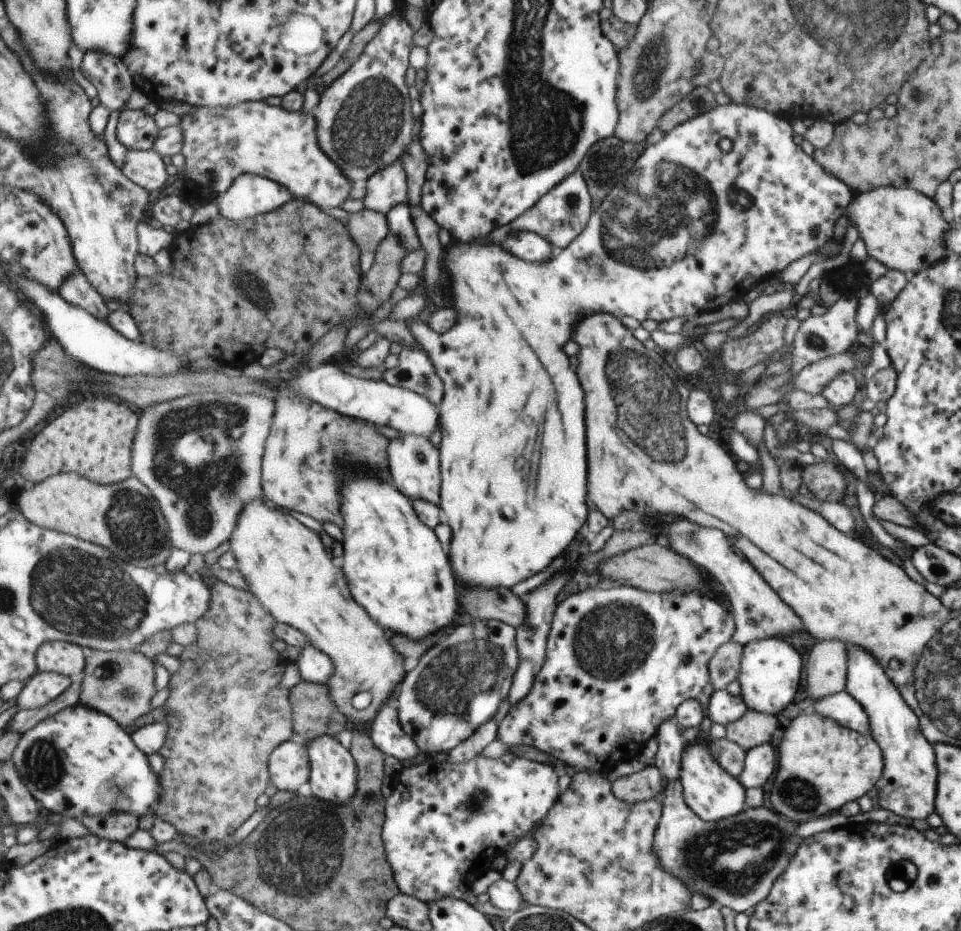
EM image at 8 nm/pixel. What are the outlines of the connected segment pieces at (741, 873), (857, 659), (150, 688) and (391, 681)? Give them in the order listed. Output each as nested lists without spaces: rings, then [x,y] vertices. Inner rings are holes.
[[[678,780],[668,782],[662,793],[664,795],[663,814],[656,828],[654,845],[661,868],[684,881],[685,884],[689,884],[689,892],[701,894],[719,908],[730,908],[736,913],[745,912],[747,908],[753,908],[761,900],[767,899],[773,883],[780,878],[785,868],[792,862],[797,848],[803,842],[801,824],[797,822],[791,824],[783,816],[771,812],[771,809],[763,805],[749,808],[725,820],[703,821],[685,804],[682,786]]]
[[[845,644],[846,682],[843,691],[858,701],[868,715],[870,736],[881,747],[883,774],[876,783],[877,804],[903,818],[925,820],[936,810],[937,768],[932,745],[917,724],[917,716],[901,698],[898,689],[883,674],[883,669],[864,648]]]
[[[139,649],[123,651],[92,650],[88,656],[81,684],[81,703],[113,717],[124,728],[135,726],[153,708],[155,662]]]
[[[259,498],[245,506],[230,541],[231,551],[237,557],[238,569],[243,573],[249,590],[269,609],[275,620],[301,630],[311,645],[331,656],[335,664],[335,674],[329,680],[329,690],[332,693],[332,701],[339,711],[347,716],[350,727],[363,727],[365,723],[371,723],[376,718],[376,712],[385,700],[396,692],[396,687],[405,676],[405,660],[392,644],[385,640],[380,625],[371,620],[365,610],[357,606],[349,596],[349,586],[343,569],[333,566],[333,558],[329,558],[329,552],[321,542],[319,531],[307,528],[293,516],[283,514],[279,507],[269,500]],[[360,692],[370,693],[371,701],[364,709],[355,709],[351,705],[351,698]]]

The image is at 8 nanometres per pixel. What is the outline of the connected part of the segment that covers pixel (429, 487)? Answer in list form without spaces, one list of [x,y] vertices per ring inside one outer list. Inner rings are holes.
[[[404,434],[390,440],[388,444],[388,465],[391,484],[396,485],[397,490],[408,496],[411,500],[419,499],[431,504],[440,502],[439,471],[437,468],[437,448],[431,446],[428,436],[413,436]]]

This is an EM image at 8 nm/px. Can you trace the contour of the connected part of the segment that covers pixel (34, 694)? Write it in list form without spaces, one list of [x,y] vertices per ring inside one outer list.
[[[38,671],[26,681],[16,704],[20,710],[43,708],[59,699],[74,681],[74,678],[61,673]]]

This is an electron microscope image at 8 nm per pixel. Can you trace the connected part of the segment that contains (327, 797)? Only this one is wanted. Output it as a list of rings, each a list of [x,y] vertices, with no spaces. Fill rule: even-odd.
[[[321,736],[308,745],[312,762],[312,774],[306,788],[307,792],[325,802],[333,804],[348,804],[356,794],[356,764],[351,760],[349,749],[332,736]]]

